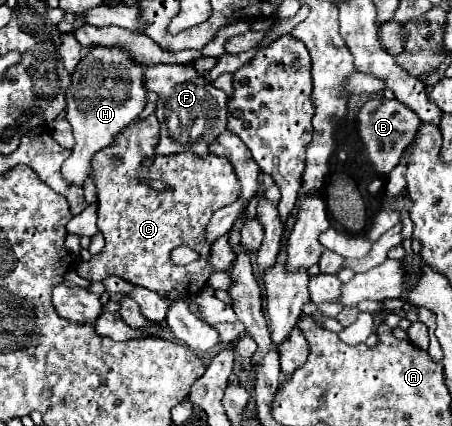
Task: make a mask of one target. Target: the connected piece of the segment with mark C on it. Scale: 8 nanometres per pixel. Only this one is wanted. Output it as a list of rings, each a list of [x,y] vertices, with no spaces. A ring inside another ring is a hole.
[[[153,113],[145,121],[135,119],[117,137],[117,141],[111,147],[93,155],[91,167],[93,167],[93,179],[97,185],[97,199],[99,199],[97,227],[105,237],[105,247],[101,253],[93,255],[89,261],[79,261],[75,265],[75,273],[89,281],[103,281],[111,275],[117,275],[133,285],[159,293],[165,299],[173,299],[173,301],[191,299],[207,285],[207,279],[213,273],[213,267],[209,263],[211,243],[205,237],[205,227],[217,209],[231,205],[233,201],[239,199],[239,179],[235,177],[233,165],[227,161],[227,157],[219,157],[219,155],[199,157],[191,151],[173,153],[173,155],[157,155],[155,153],[157,143],[159,143],[159,123]],[[115,155],[121,157],[121,165],[113,165]],[[147,159],[151,159],[153,165],[147,167],[145,165]],[[181,245],[195,249],[201,257],[189,265],[175,265],[171,261],[169,251]]]

